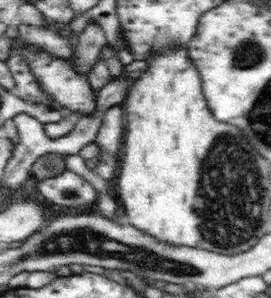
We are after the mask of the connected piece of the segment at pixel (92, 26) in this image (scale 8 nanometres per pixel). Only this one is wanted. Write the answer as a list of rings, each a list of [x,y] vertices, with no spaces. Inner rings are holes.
[[[88,23],[83,33],[79,35],[78,45],[72,55],[78,70],[82,70],[83,74],[89,74],[89,70],[100,58],[103,46],[106,45],[106,35],[103,28],[99,27],[97,23]]]

